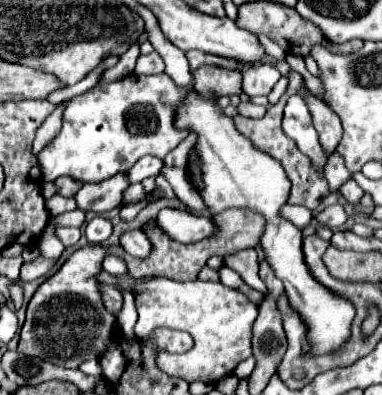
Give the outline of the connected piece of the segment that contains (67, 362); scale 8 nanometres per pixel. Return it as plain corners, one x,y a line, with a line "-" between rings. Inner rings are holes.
100,244
76,250
64,262
64,266
54,276
50,276
32,296
26,310
26,322
18,342
18,352
48,360
64,368
78,368
86,360
100,358
100,352
108,348
108,342
112,342
116,330
116,316
106,310
100,296
100,272

